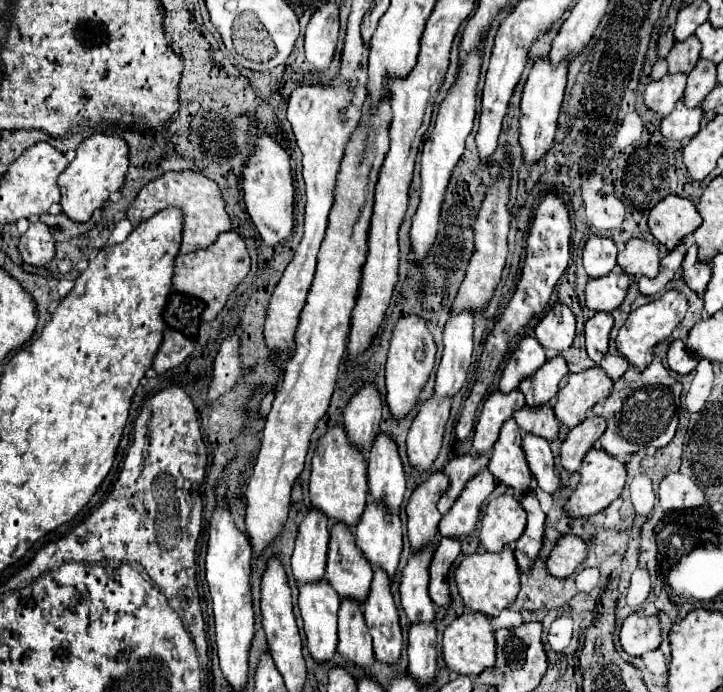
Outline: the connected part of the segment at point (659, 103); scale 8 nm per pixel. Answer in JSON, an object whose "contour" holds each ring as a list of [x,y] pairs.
{"contour":[[[666,75],[660,81],[648,83],[644,89],[644,105],[662,117],[670,115],[676,101],[682,99],[684,79],[686,75]]]}

